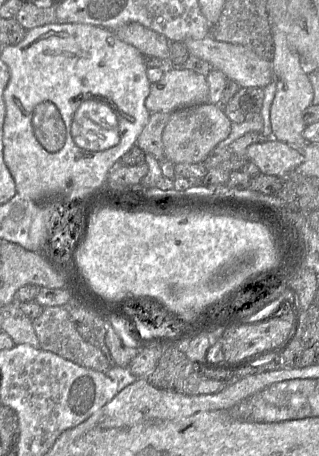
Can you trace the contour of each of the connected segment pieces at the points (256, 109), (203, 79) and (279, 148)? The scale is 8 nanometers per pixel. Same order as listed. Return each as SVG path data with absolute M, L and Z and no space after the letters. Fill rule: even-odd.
M241 87L223 106L223 110L232 123L251 120L261 113L264 90L261 87Z
M167 67L163 77L151 84L145 105L152 112L177 109L208 102L207 76L184 67Z
M275 138L251 144L247 159L254 163L261 174L286 177L303 161L302 151Z

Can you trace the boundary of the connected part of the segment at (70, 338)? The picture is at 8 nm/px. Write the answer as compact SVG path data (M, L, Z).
M43 307L41 315L33 319L32 323L41 349L52 352L79 366L105 374L111 367L115 366L112 356L106 358L99 348L83 339L71 321L67 307Z

